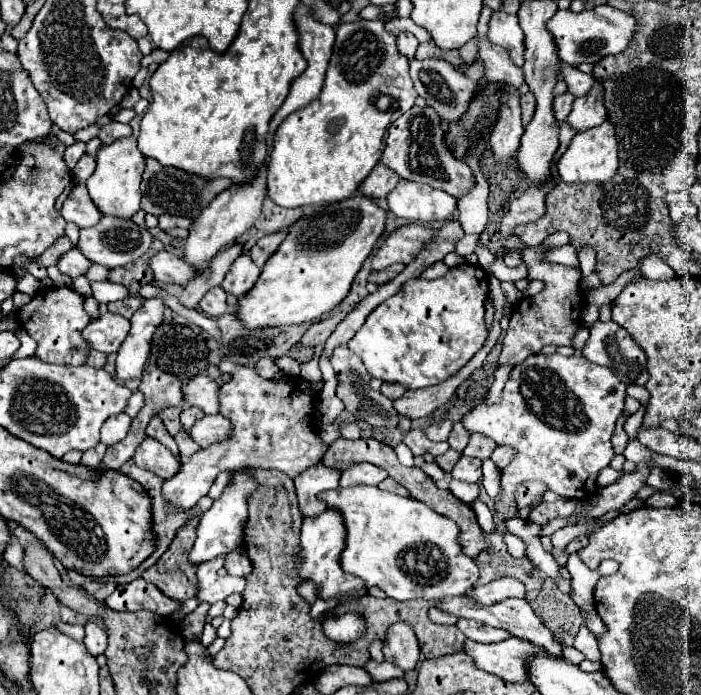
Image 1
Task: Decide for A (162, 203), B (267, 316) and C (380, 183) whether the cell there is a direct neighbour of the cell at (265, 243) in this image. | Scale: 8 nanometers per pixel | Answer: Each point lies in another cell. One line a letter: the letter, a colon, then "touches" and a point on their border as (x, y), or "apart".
A: apart
B: touches (274, 250)
C: apart

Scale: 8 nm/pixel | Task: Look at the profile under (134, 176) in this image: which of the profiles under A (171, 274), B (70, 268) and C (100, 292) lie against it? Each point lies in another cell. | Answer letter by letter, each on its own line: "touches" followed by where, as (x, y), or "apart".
A: apart
B: apart
C: apart

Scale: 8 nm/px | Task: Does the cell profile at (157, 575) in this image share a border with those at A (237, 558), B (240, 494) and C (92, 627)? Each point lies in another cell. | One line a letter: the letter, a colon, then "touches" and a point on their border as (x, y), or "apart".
A: apart
B: touches (192, 545)
C: apart

